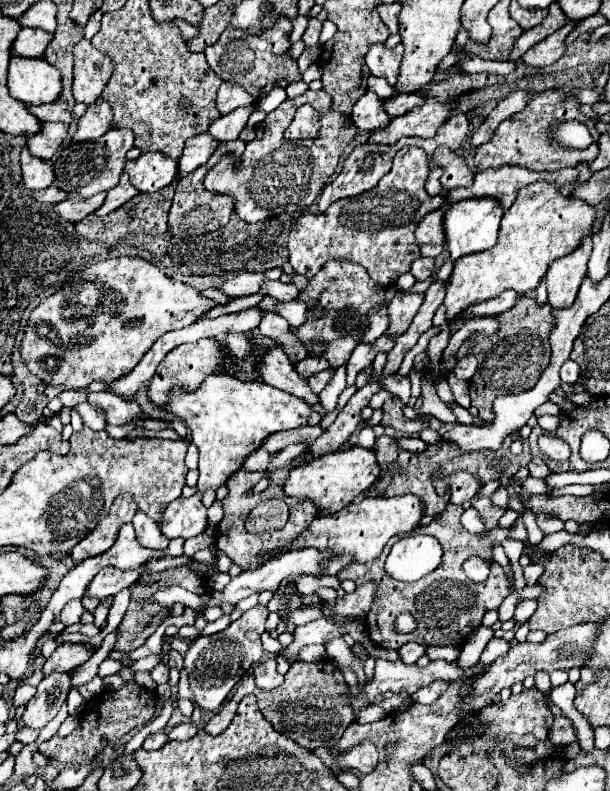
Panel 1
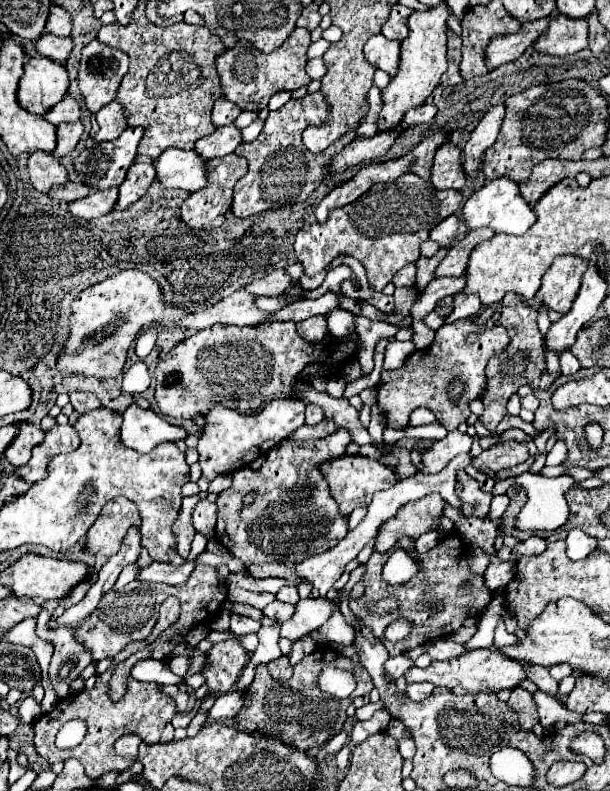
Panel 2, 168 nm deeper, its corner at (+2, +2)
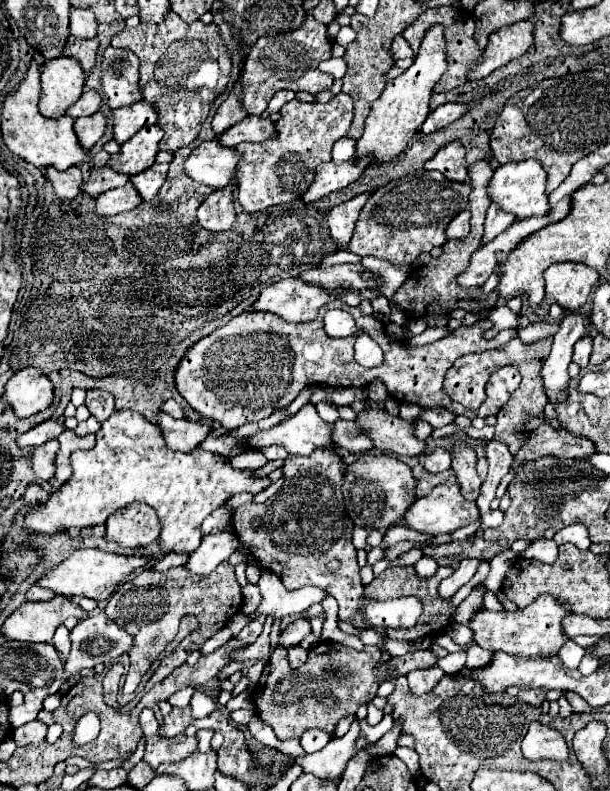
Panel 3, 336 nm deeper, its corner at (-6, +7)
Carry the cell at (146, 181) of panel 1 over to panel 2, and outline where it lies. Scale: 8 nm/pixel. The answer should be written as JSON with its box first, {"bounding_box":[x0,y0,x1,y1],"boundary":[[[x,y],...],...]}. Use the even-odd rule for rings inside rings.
{"bounding_box":[153,149,207,191],"boundary":[[[167,149],[153,165],[157,169],[157,179],[165,187],[179,187],[185,191],[205,189],[207,161],[197,151]]]}

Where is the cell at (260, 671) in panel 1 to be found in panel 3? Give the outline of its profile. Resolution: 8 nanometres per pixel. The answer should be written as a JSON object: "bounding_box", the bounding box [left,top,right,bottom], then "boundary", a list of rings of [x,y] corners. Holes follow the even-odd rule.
{"bounding_box":[287,646,307,668],"boundary":[[[293,646],[293,648],[289,648],[289,656],[287,658],[289,658],[291,668],[299,668],[307,660],[307,650],[303,650],[301,646]]]}

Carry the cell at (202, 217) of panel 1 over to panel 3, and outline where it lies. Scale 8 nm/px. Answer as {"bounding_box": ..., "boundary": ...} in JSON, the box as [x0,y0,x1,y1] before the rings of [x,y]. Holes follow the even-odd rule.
{"bounding_box":[197,182,235,232],"boundary":[[[233,182],[225,188],[211,192],[201,206],[197,208],[199,224],[211,232],[229,230],[235,222],[235,208],[233,208]]]}

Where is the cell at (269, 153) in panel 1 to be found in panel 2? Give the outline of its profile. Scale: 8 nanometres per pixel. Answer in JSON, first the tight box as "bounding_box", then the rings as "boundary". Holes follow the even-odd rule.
{"bounding_box":[231,91,355,219],"boundary":[[[321,91],[313,95],[309,93],[303,99],[291,99],[281,109],[269,113],[265,127],[255,141],[239,145],[237,155],[247,159],[249,171],[235,185],[235,199],[231,205],[235,217],[245,219],[267,209],[279,209],[289,203],[303,203],[321,185],[331,157],[339,153],[349,143],[349,139],[355,137],[355,133],[351,131],[333,145],[329,145],[325,151],[309,153],[301,141],[301,133],[305,127],[319,125],[317,119],[327,119],[327,115],[329,115],[329,105]]]}

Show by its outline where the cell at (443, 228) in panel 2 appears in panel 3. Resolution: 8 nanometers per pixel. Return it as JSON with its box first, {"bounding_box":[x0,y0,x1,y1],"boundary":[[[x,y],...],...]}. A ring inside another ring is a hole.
{"bounding_box":[447,210,469,238],"boundary":[[[463,210],[459,216],[455,216],[451,220],[451,224],[447,226],[447,238],[465,238],[469,234],[469,210]]]}

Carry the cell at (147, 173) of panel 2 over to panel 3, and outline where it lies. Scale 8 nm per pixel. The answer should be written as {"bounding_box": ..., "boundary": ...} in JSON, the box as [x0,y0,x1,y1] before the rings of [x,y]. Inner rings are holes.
{"bounding_box":[129,164,169,202],"boundary":[[[153,164],[151,168],[147,168],[147,170],[139,172],[139,174],[133,174],[129,180],[137,188],[139,196],[145,202],[149,202],[149,200],[153,200],[157,196],[159,188],[163,186],[167,170],[169,170],[169,164]]]}

